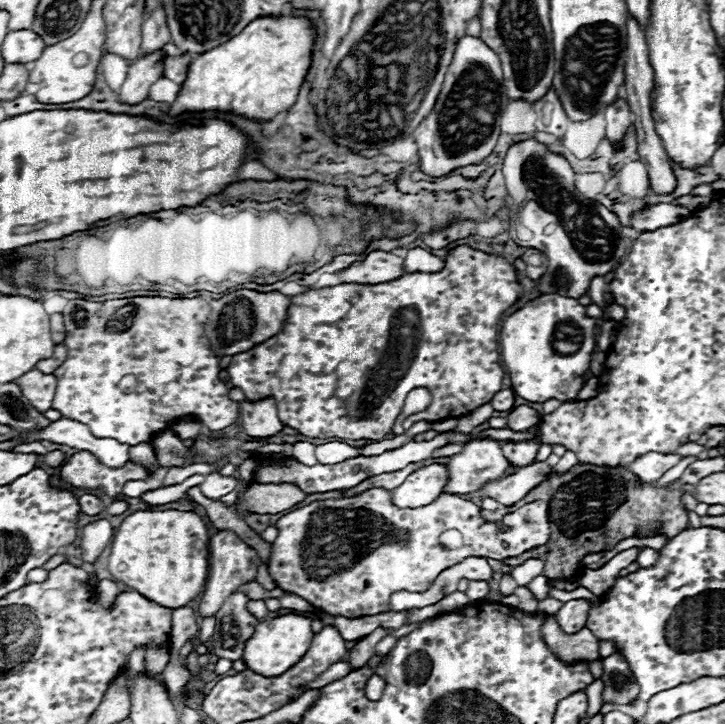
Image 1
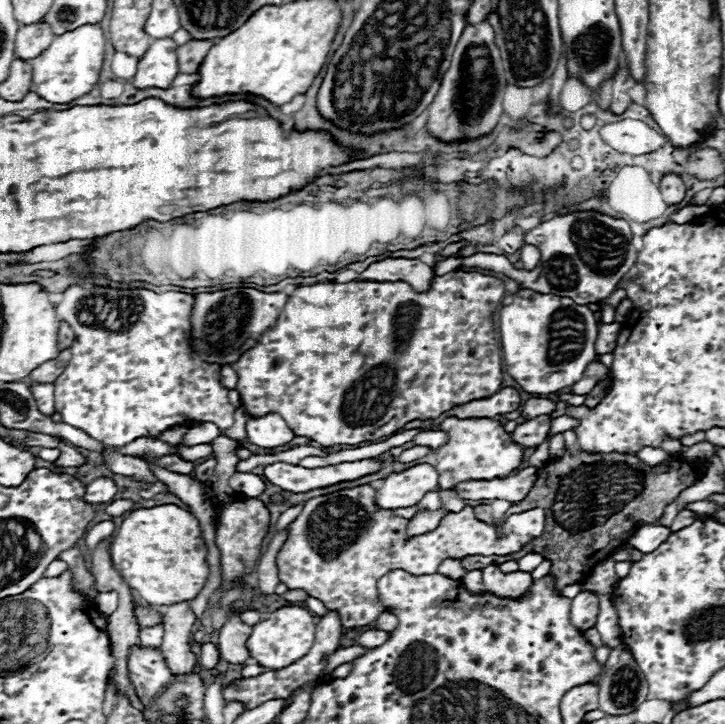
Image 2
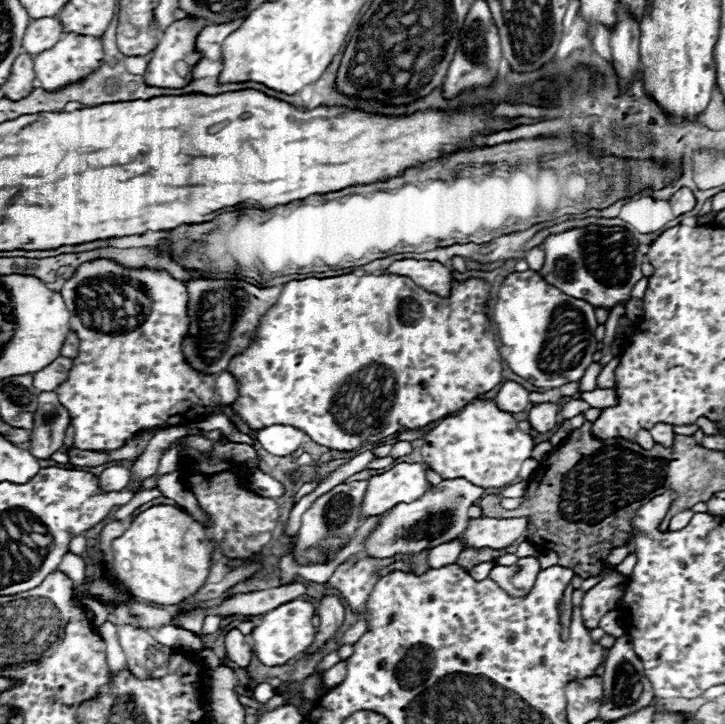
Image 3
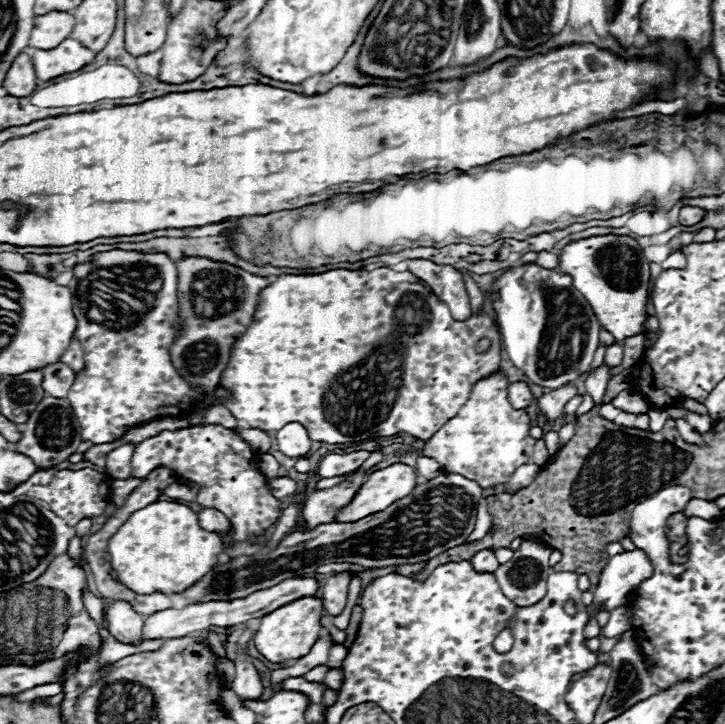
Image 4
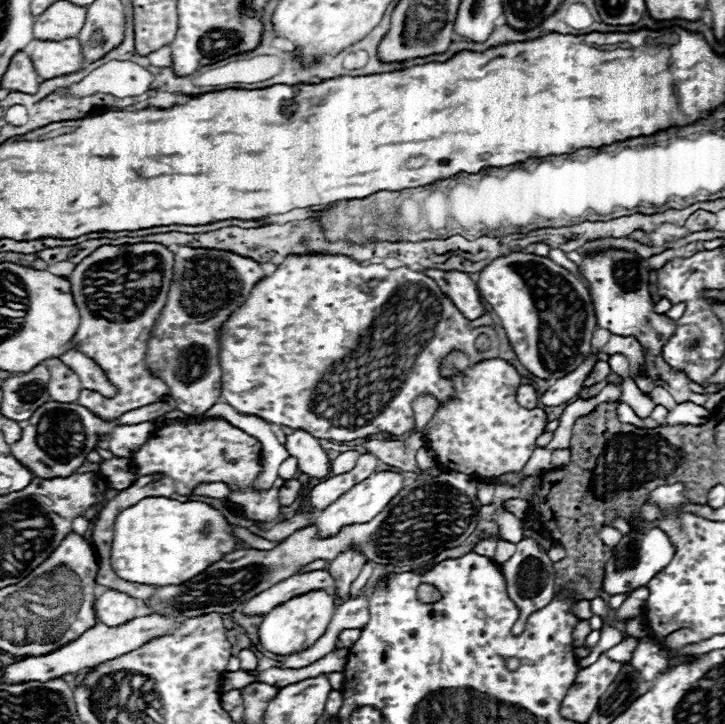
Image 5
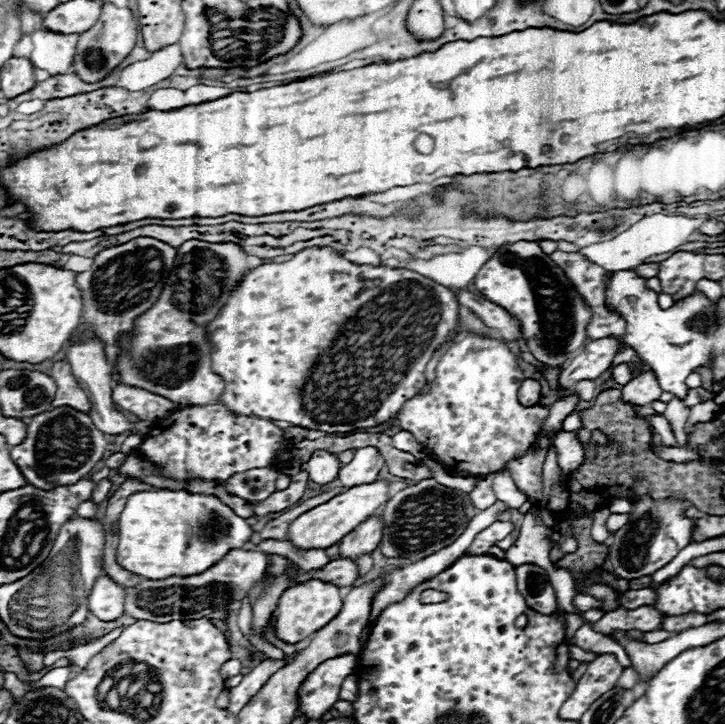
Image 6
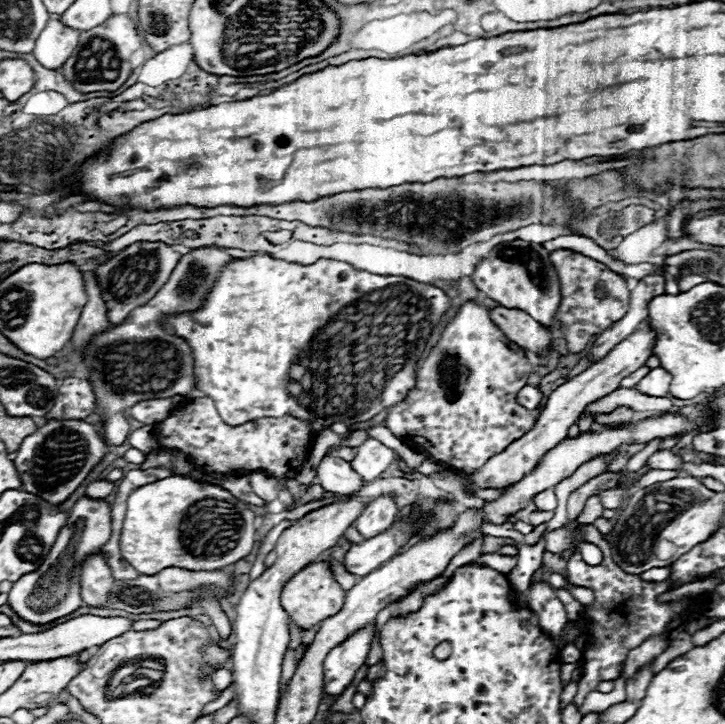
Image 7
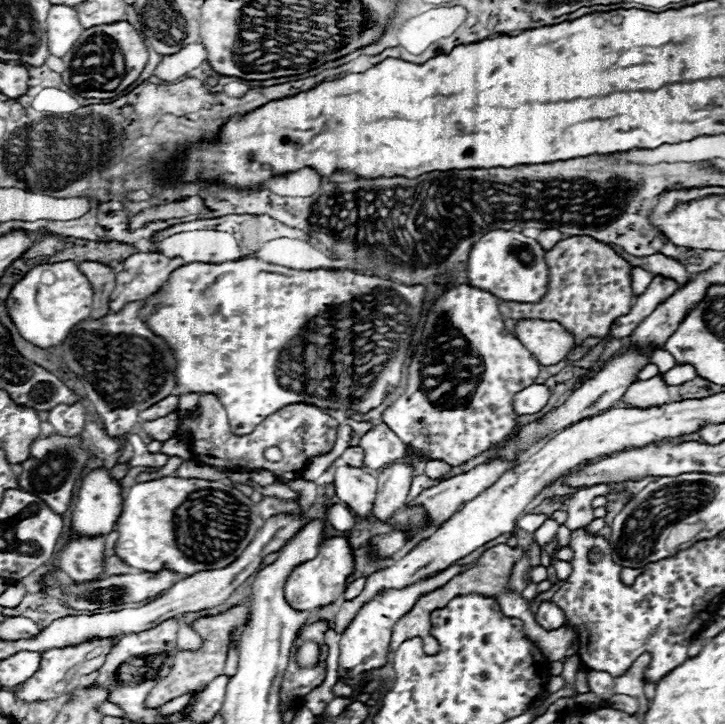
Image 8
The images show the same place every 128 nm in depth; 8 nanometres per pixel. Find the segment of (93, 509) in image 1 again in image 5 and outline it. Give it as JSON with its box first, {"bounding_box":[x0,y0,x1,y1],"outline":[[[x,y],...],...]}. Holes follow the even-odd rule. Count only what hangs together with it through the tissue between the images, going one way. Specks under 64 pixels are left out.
{"bounding_box":[108,422,154,458],"outline":[[[142,422],[132,426],[116,426],[108,436],[110,452],[118,458],[130,458],[154,432],[154,422]]]}

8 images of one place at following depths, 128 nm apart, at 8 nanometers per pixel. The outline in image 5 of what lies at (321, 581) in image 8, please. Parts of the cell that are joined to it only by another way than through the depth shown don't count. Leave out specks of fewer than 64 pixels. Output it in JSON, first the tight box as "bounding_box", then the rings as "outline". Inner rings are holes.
{"bounding_box":[258,590,336,656],"outline":[[[312,590],[308,594],[300,594],[296,598],[290,598],[288,602],[272,608],[264,616],[264,620],[260,624],[260,630],[258,630],[260,644],[268,652],[282,654],[282,656],[306,650],[326,632],[334,610],[336,610],[336,596],[332,596],[324,590]]]}

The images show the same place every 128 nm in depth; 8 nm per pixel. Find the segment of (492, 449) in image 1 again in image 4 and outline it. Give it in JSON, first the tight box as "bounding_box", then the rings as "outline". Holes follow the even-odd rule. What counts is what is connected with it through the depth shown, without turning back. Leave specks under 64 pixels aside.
{"bounding_box":[422,372,536,488],"outline":[[[494,372],[488,378],[480,378],[480,382],[472,386],[470,398],[460,412],[426,440],[422,454],[434,458],[444,472],[462,474],[468,480],[476,480],[482,488],[506,482],[518,466],[532,460],[536,442],[530,436],[532,418],[526,410],[512,408],[508,400],[508,386],[510,382],[504,372]]]}

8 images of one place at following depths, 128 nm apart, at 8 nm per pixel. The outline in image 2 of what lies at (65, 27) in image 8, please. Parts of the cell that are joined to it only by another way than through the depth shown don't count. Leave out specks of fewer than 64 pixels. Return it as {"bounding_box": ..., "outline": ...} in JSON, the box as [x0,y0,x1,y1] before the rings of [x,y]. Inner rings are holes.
{"bounding_box":[32,26,106,104],"outline":[[[80,26],[68,34],[56,36],[48,50],[44,54],[32,58],[32,82],[36,86],[36,92],[54,104],[68,104],[86,92],[92,90],[92,86],[98,82],[102,64],[104,64],[104,48],[106,48],[106,36],[102,28],[96,26]]]}

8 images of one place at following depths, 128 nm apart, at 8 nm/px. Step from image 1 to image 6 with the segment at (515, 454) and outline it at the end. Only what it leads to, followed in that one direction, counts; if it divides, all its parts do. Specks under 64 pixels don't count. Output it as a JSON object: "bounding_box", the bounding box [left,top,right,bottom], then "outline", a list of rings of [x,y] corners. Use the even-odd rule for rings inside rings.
{"bounding_box":[560,338,622,388],"outline":[[[598,338],[586,344],[586,348],[562,370],[560,388],[572,388],[578,380],[594,380],[612,366],[614,356],[622,350],[620,338]]]}

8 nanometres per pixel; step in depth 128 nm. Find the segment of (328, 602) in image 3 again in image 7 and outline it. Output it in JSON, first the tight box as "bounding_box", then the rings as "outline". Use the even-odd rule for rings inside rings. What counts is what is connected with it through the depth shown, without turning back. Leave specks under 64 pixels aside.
{"bounding_box":[354,496,398,538],"outline":[[[378,496],[364,508],[360,518],[356,518],[354,526],[364,538],[372,538],[384,532],[394,522],[396,514],[398,514],[396,500],[392,496]]]}

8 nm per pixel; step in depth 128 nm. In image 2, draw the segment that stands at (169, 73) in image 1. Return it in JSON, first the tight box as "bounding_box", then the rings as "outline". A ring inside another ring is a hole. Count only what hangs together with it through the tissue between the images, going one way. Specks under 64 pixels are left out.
{"bounding_box":[178,40,218,74],"outline":[[[188,40],[184,46],[178,48],[178,64],[180,64],[180,74],[186,72],[194,72],[200,68],[200,64],[204,62],[208,50],[218,42],[216,40]]]}

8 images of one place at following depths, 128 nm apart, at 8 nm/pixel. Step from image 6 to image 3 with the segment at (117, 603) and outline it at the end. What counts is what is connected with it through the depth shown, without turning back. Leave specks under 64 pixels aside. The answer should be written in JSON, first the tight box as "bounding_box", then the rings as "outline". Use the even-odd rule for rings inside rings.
{"bounding_box":[118,624,172,678],"outline":[[[122,624],[118,628],[118,640],[126,654],[128,668],[136,678],[162,678],[166,674],[172,648],[158,644],[148,630]]]}

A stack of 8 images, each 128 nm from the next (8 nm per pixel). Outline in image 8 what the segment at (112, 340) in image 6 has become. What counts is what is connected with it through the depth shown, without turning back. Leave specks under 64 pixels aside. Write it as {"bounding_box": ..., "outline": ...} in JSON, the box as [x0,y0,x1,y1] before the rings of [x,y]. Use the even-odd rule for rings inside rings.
{"bounding_box":[110,252,184,312],"outline":[[[160,252],[132,254],[116,272],[116,286],[110,294],[110,310],[118,312],[124,308],[124,304],[158,292],[168,276],[180,266],[184,266],[182,258],[168,258]]]}

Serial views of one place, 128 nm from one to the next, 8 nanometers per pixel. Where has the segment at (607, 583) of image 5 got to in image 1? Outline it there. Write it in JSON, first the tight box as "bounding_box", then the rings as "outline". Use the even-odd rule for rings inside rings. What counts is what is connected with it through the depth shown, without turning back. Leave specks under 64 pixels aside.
{"bounding_box":[556,600,590,634],"outline":[[[568,600],[558,610],[556,620],[566,634],[576,634],[576,630],[580,630],[580,626],[586,626],[588,612],[590,612],[588,600]]]}

